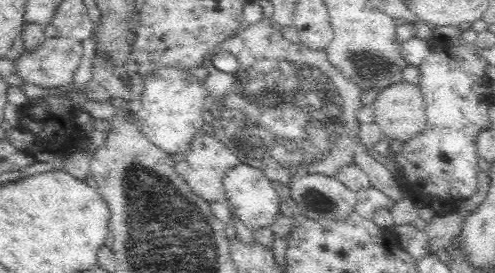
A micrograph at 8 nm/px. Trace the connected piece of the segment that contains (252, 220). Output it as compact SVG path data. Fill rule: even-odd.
M241 161L240 164L226 170L223 183L230 210L234 210L247 227L269 226L276 221L282 202L272 187L272 180L262 172L261 168L254 168L254 165Z

